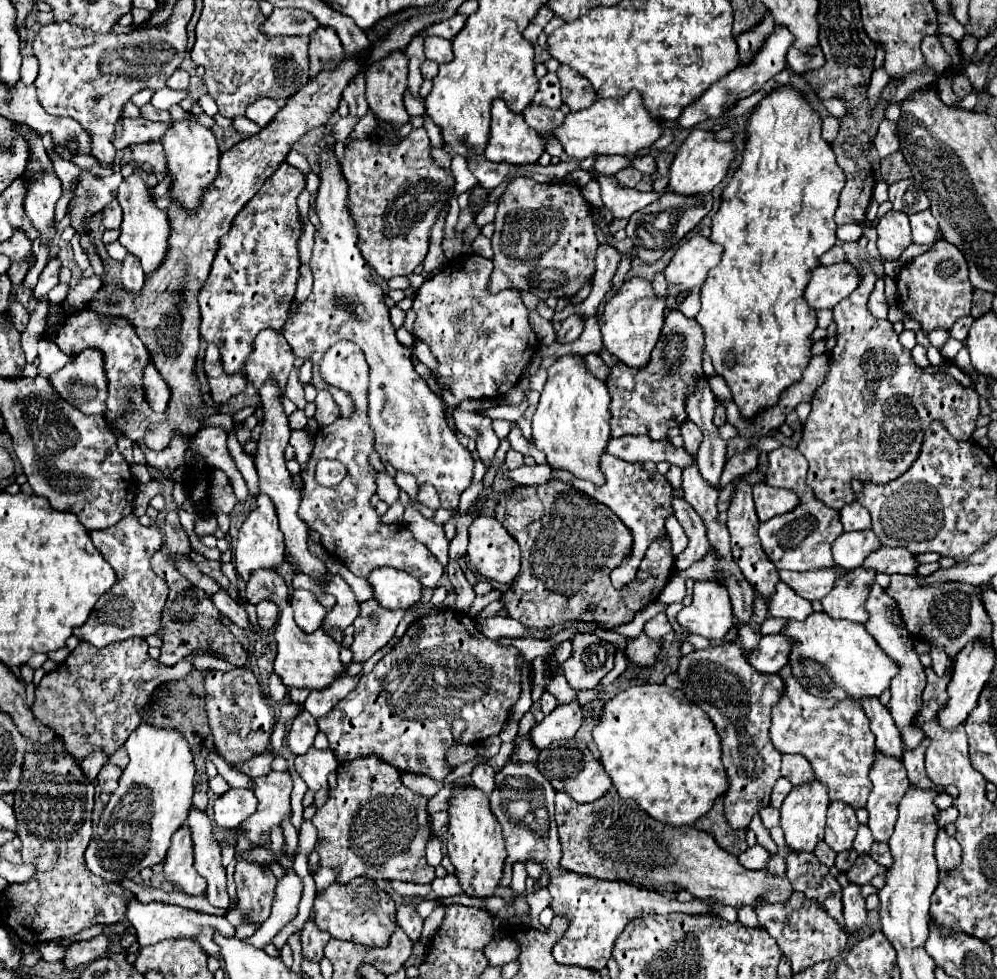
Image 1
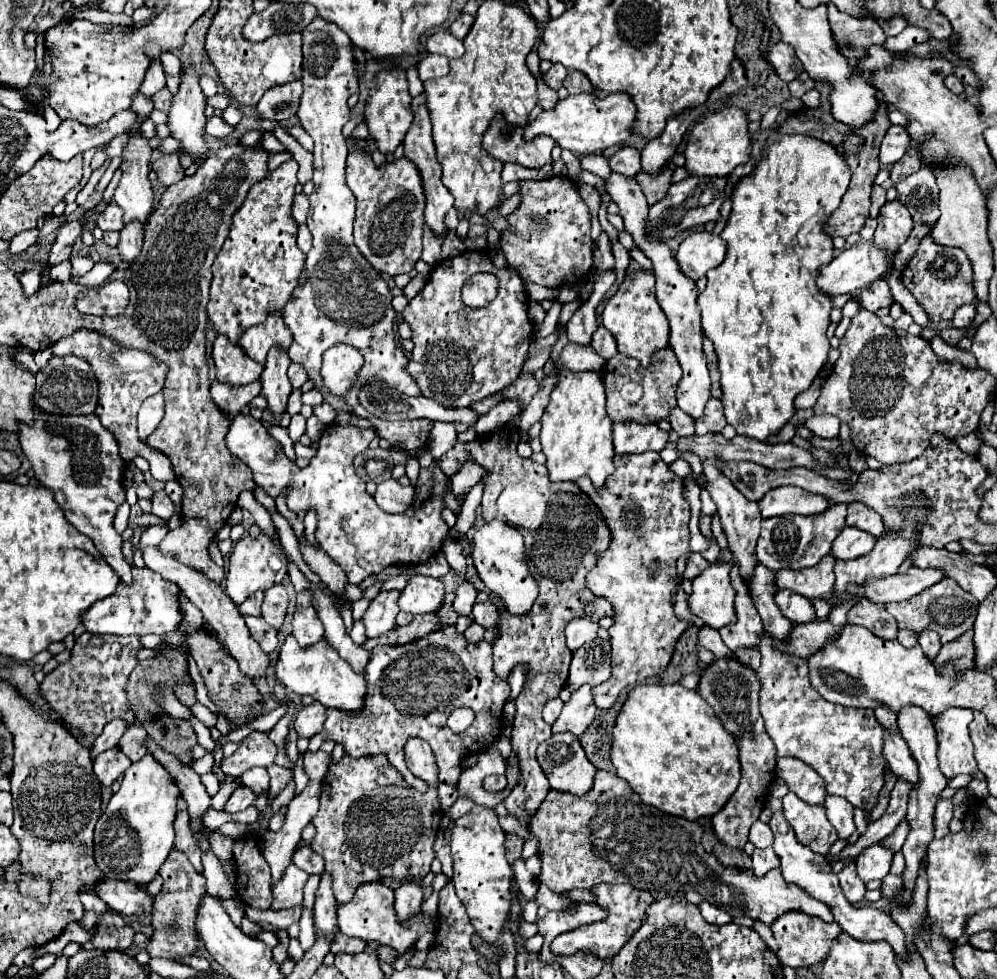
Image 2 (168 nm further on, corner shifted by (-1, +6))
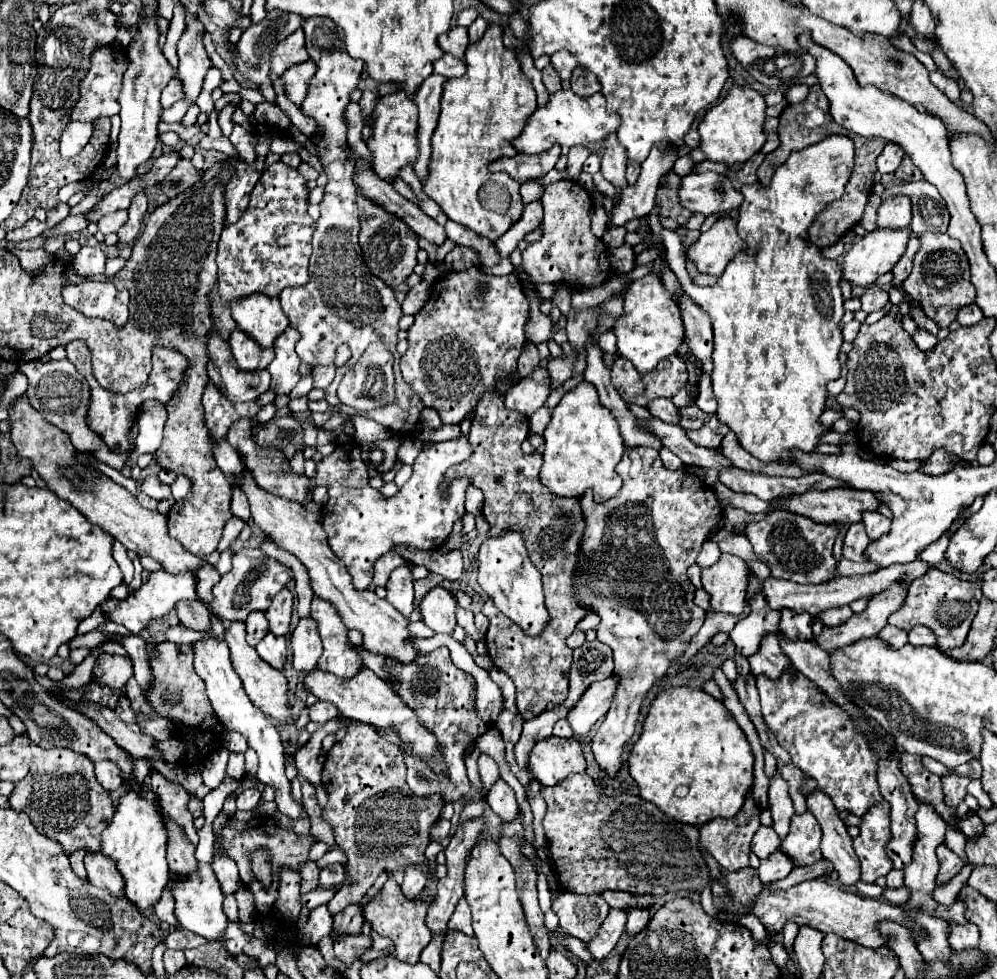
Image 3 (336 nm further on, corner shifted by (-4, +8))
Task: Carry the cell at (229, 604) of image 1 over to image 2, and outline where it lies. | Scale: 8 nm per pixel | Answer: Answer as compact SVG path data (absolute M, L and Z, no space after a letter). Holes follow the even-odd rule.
M244 616L246 626L252 634L252 638L260 644L260 648L266 654L272 654L278 648L278 632L272 626L266 626L264 618L254 618L254 616Z

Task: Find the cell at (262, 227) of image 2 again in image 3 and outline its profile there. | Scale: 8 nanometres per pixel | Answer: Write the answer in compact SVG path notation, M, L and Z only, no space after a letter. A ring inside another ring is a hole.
M275 162L263 170L251 192L249 208L235 224L223 228L219 240L219 294L225 302L251 294L277 298L283 288L309 282L307 268L315 222L307 214L307 196L309 190L305 188L305 178L295 168Z

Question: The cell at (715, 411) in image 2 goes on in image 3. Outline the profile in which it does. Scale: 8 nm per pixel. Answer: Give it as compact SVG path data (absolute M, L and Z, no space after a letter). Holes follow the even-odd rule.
M687 404L681 408L681 426L685 430L691 430L691 428L703 428L703 426L710 426L712 430L725 436L729 431L727 424L721 424L717 420L715 414L707 414L703 410L699 410L695 404Z

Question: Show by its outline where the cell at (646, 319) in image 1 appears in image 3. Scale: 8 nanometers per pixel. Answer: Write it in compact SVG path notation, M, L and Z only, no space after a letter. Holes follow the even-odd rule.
M653 272L629 284L623 296L623 314L617 318L613 332L617 336L619 354L635 364L639 372L653 370L659 360L677 352L677 344L683 340L683 320L675 300L665 292L661 278Z

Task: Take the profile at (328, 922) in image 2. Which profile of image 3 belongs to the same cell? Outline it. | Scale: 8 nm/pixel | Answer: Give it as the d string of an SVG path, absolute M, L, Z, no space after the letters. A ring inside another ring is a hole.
M331 864L327 868L321 868L319 872L319 886L323 888L333 888L343 882L343 866L341 864Z

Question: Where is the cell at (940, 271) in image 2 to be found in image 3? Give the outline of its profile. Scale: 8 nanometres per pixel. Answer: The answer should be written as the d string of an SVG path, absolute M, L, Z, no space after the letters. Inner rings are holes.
M923 232L919 236L919 240L921 240L921 248L919 248L915 260L913 260L911 274L903 282L903 288L905 288L905 292L909 296L913 296L923 306L923 312L931 320L935 320L939 324L939 328L949 328L949 324L957 318L959 308L963 308L963 306L967 306L967 304L971 304L975 300L975 288L973 288L973 284L969 280L969 262L967 262L967 256L965 256L963 248L961 248L959 240L953 240L947 234L941 234L941 232L939 234Z

